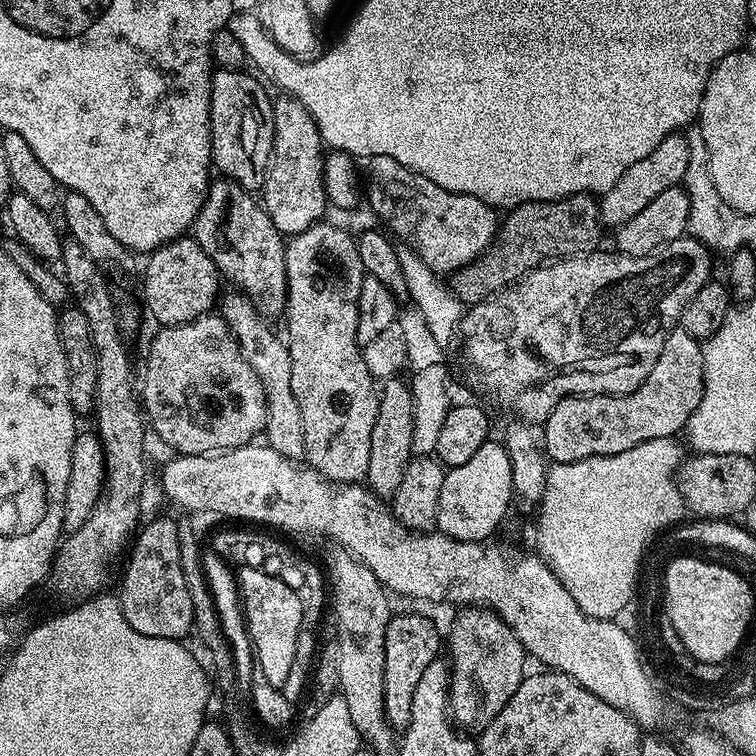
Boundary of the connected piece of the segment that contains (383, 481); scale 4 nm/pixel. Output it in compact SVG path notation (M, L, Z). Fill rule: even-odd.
M393 378L383 385L378 392L380 405L374 418L374 430L370 430L370 466L366 477L367 487L377 496L390 498L406 474L406 466L413 459L412 439L416 425L416 406L412 399L412 389L400 378Z

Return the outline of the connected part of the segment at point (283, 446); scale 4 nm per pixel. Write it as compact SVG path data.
M232 290L223 300L224 297L218 304L219 315L223 316L228 324L232 337L239 342L243 357L255 370L266 403L265 443L283 457L301 461L305 452L305 431L302 430L301 410L290 387L290 356L287 343L281 335L279 337L270 328L271 323L257 311L243 293Z

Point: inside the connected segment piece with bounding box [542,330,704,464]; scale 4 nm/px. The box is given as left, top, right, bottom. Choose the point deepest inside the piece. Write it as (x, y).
(581, 426)

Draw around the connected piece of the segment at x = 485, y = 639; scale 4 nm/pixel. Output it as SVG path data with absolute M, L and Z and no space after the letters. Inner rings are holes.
M464 606L457 612L452 629L446 632L446 656L450 661L448 711L457 729L479 734L498 718L502 706L514 698L514 690L524 681L526 653L514 630L492 609Z

